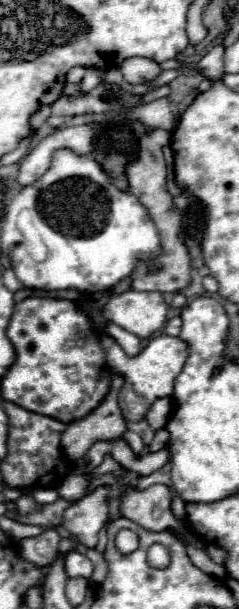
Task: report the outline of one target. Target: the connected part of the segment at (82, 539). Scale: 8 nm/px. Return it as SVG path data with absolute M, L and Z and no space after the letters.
M100 486L80 502L72 504L64 514L64 528L86 548L94 548L98 530L108 518L108 488Z

